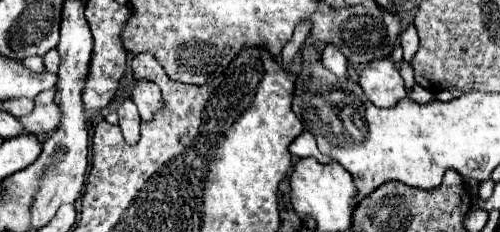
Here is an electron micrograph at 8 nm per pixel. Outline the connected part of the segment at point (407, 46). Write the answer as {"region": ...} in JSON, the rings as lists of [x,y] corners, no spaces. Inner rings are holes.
{"region":[[[413,24],[407,26],[407,30],[401,34],[401,48],[405,52],[405,60],[411,64],[417,48],[419,48],[419,38],[417,38],[417,30],[413,28]]]}

